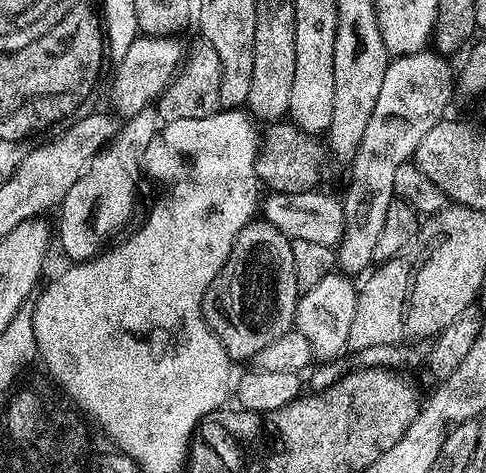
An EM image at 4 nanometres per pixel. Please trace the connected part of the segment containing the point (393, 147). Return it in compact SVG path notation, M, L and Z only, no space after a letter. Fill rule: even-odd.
M423 51L393 58L384 71L384 83L372 119L348 167L350 186L342 201L342 240L336 246L336 265L343 274L365 274L375 264L376 239L380 239L388 207L396 200L393 187L396 169L413 158L420 139L447 116L446 108L456 97L456 73L446 61L449 60L436 51Z

